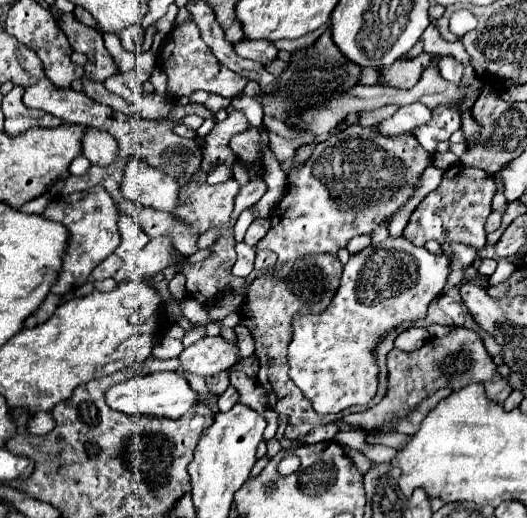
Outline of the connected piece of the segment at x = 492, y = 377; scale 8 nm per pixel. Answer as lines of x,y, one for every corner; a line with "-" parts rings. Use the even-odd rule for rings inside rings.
455,328
445,338
431,338
431,340
427,340
427,344
423,344
419,350
413,350
413,352
403,352
403,350
393,348
387,354
387,366
389,366
387,396
369,410
343,416
341,424
359,426
365,432
379,432
383,428
385,420
407,416
423,398
435,394
435,390
439,390
439,388
459,390
471,382
483,384
485,394
487,394
487,398
491,398
491,402
503,404
505,398
511,394
507,380
497,374
497,366
493,364
491,356
487,354
479,334
475,334
473,330
467,330
467,328

